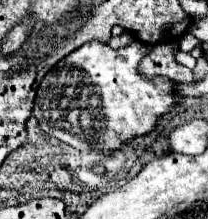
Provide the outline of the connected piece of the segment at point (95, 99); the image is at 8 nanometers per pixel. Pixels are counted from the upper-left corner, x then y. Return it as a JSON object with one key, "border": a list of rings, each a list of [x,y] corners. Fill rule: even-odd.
{"border":[[[134,40],[126,48],[112,50],[108,44],[102,42],[90,42],[62,58],[40,82],[32,114],[36,116],[40,128],[54,136],[56,140],[74,146],[76,150],[120,150],[126,140],[146,136],[150,134],[158,118],[166,112],[174,110],[180,100],[176,96],[176,84],[168,78],[154,78],[150,82],[144,82],[138,74],[138,62],[152,50],[150,44],[142,44],[140,40]]]}

